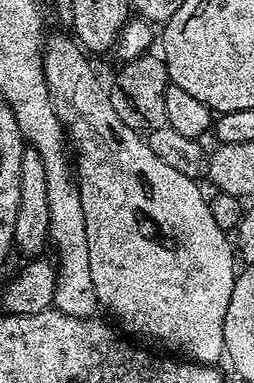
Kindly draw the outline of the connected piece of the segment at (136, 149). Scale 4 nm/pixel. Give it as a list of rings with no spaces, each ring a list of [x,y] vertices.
[[[58,32],[55,36],[47,35],[45,37],[42,46],[42,69],[44,70],[44,78],[46,79],[46,85],[48,86],[48,94],[52,98],[52,106],[56,110],[56,118],[60,118],[62,129],[66,131],[69,147],[76,157],[76,175],[78,177],[78,189],[80,190],[80,206],[84,206],[84,230],[86,231],[86,237],[88,238],[88,270],[92,270],[92,286],[96,286],[96,298],[98,299],[99,305],[101,305],[103,309],[107,308],[107,310],[110,311],[128,331],[135,332],[138,336],[147,336],[148,339],[155,340],[156,343],[163,344],[166,348],[171,348],[171,350],[166,349],[171,353],[177,354],[179,357],[185,358],[195,364],[217,365],[219,363],[217,360],[220,358],[223,359],[226,350],[226,347],[224,346],[224,314],[228,314],[228,301],[232,299],[232,286],[234,285],[234,277],[236,275],[236,267],[234,268],[234,256],[236,260],[236,252],[232,247],[231,237],[223,228],[216,226],[215,220],[212,219],[212,210],[210,209],[207,193],[202,193],[201,186],[197,184],[199,181],[195,179],[195,177],[185,176],[184,173],[179,172],[175,167],[168,166],[159,155],[155,155],[155,151],[151,149],[145,135],[139,134],[134,128],[124,126],[123,120],[120,119],[120,114],[116,114],[116,110],[112,107],[109,87],[107,87],[105,83],[102,85],[102,80],[94,73],[94,68],[90,65],[89,59],[91,60],[91,57],[87,55],[82,45],[74,39],[73,35],[66,33],[65,36],[64,33]]]

